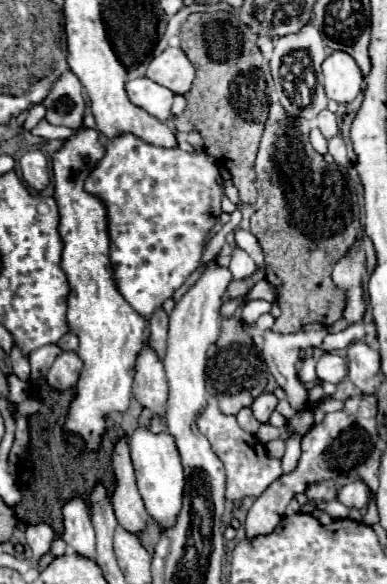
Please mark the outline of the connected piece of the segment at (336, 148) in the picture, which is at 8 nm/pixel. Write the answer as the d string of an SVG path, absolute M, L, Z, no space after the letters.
M334 136L328 140L328 152L334 156L336 164L340 166L348 166L348 158L346 158L346 144L342 140L342 136Z

